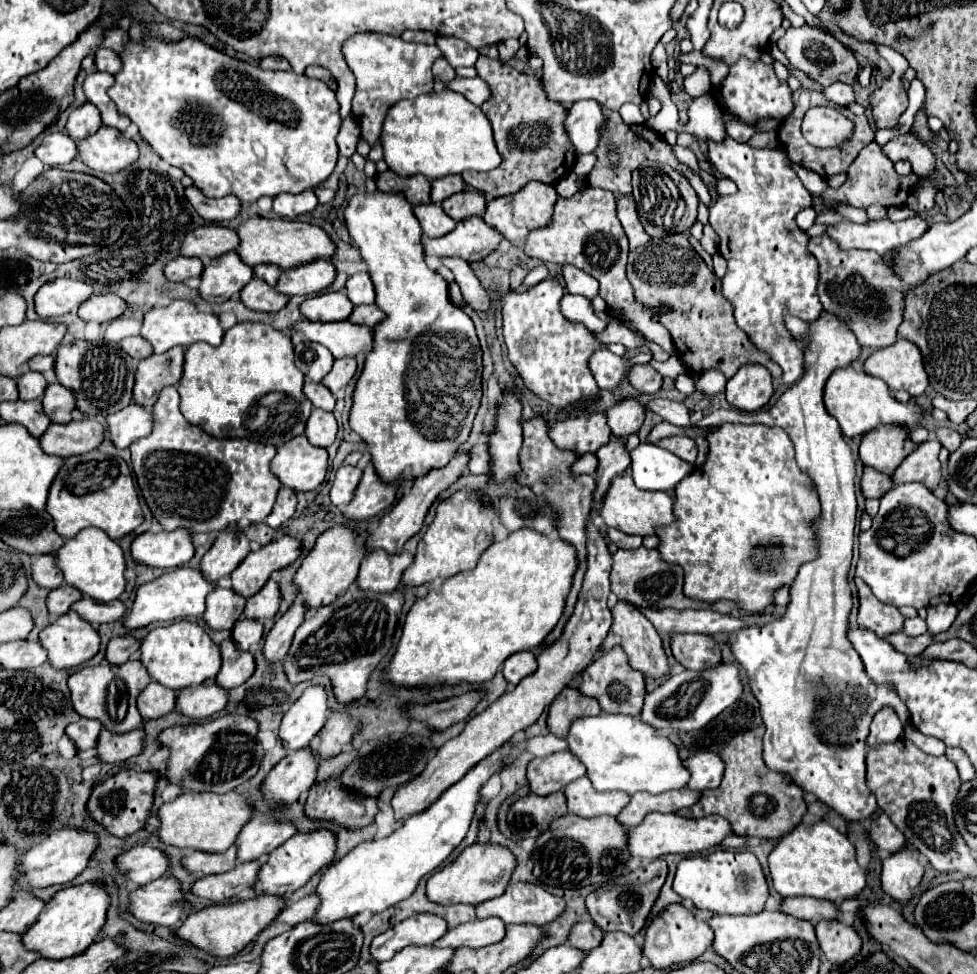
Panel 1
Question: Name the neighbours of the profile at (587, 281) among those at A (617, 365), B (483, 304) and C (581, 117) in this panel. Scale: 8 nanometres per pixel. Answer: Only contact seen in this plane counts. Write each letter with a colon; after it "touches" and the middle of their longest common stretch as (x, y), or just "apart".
A: apart
B: apart
C: apart

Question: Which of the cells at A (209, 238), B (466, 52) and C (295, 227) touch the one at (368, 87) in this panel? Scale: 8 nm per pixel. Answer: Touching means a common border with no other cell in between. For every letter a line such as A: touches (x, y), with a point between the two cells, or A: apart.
A: apart
B: touches (439, 49)
C: apart

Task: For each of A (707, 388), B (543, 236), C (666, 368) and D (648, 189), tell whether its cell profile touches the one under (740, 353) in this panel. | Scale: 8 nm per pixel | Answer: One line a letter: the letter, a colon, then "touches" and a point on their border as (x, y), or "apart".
A: touches (715, 369)
B: touches (626, 260)
C: touches (681, 362)
D: touches (643, 226)

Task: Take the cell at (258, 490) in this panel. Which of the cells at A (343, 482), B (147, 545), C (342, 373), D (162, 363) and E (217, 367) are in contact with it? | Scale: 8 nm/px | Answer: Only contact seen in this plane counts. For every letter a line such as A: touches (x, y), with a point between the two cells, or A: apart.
A: apart
B: touches (178, 528)
C: apart
D: touches (160, 391)
E: touches (200, 425)

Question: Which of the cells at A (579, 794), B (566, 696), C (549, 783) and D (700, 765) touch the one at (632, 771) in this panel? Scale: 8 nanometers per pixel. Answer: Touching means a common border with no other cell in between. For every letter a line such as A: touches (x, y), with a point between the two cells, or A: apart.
A: touches (607, 790)
B: touches (577, 718)
C: touches (579, 759)
D: touches (688, 772)

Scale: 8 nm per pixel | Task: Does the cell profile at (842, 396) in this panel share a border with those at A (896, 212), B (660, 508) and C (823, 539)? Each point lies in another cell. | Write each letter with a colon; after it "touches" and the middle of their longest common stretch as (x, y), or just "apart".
A: apart
B: apart
C: touches (825, 404)

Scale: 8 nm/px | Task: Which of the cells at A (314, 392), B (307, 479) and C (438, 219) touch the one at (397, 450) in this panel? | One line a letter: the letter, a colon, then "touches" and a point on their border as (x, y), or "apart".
A: apart
B: apart
C: touches (417, 219)

